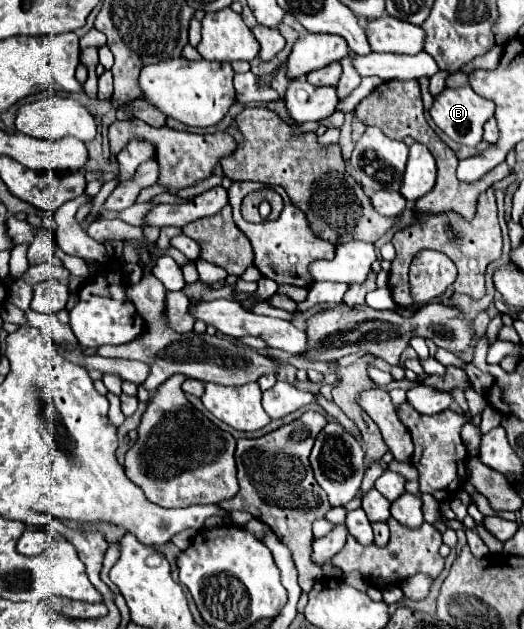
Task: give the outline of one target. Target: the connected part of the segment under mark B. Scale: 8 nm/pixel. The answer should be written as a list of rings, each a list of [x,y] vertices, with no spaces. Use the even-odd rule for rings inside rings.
[[[463,85],[463,87],[455,87],[455,89],[449,89],[445,87],[433,101],[431,109],[431,119],[435,121],[435,125],[447,133],[453,141],[457,143],[463,143],[463,145],[477,145],[483,137],[483,123],[493,117],[495,113],[495,103],[493,101],[487,101],[485,97],[477,95],[469,85]]]

